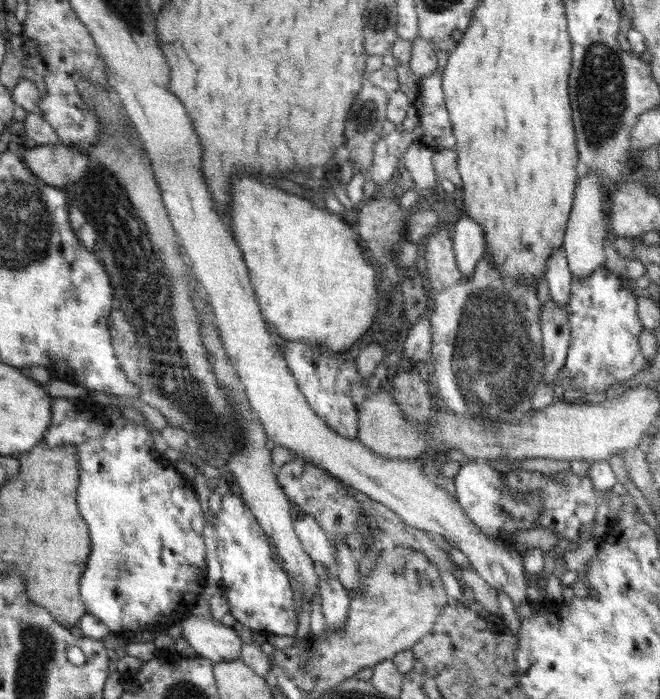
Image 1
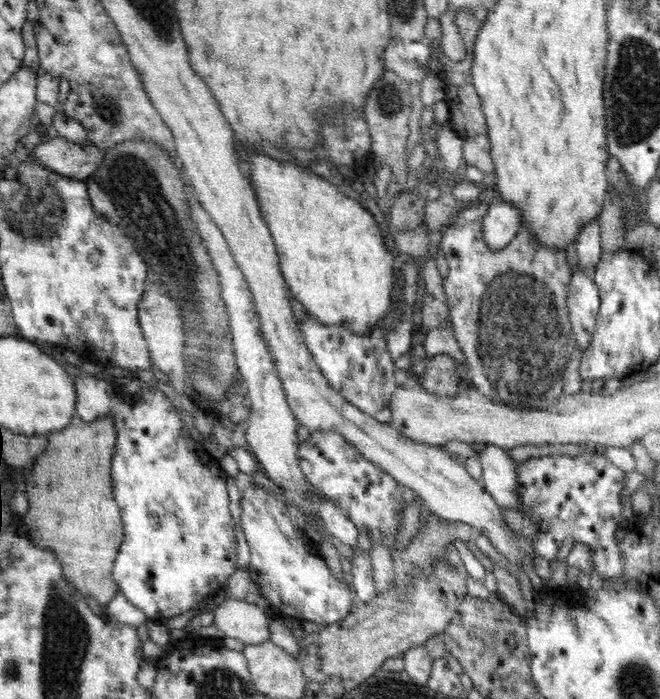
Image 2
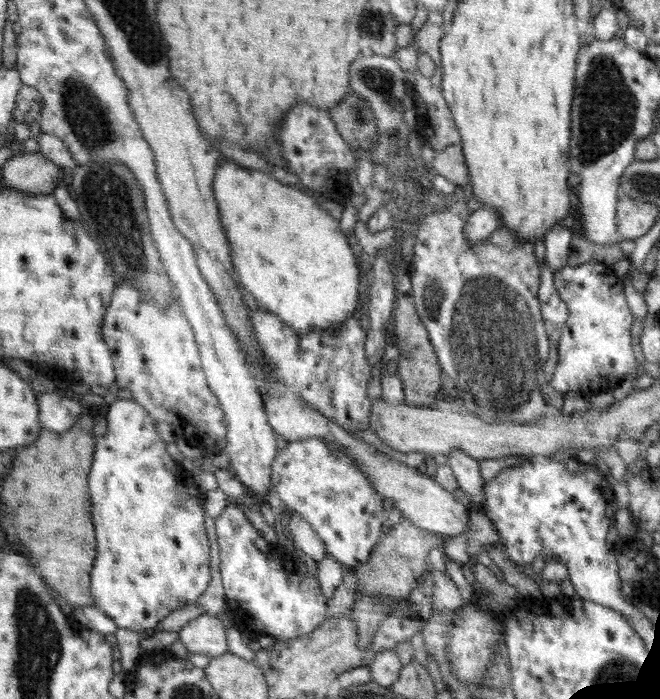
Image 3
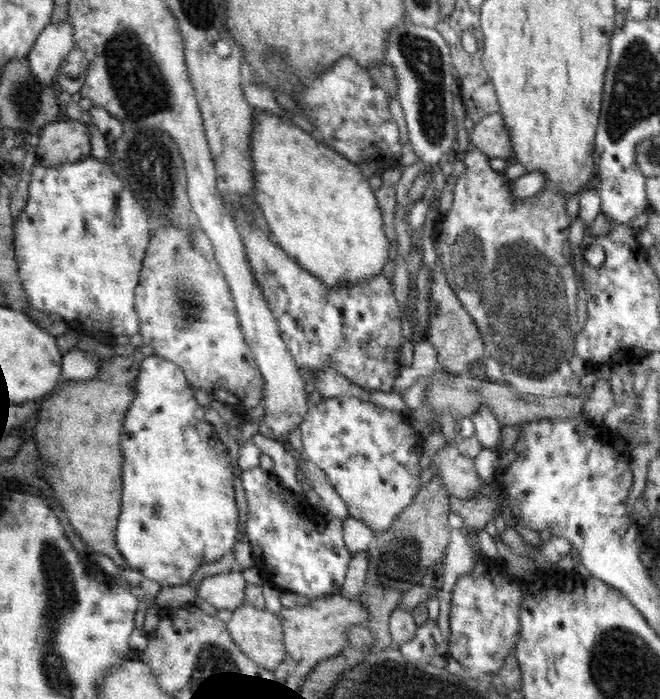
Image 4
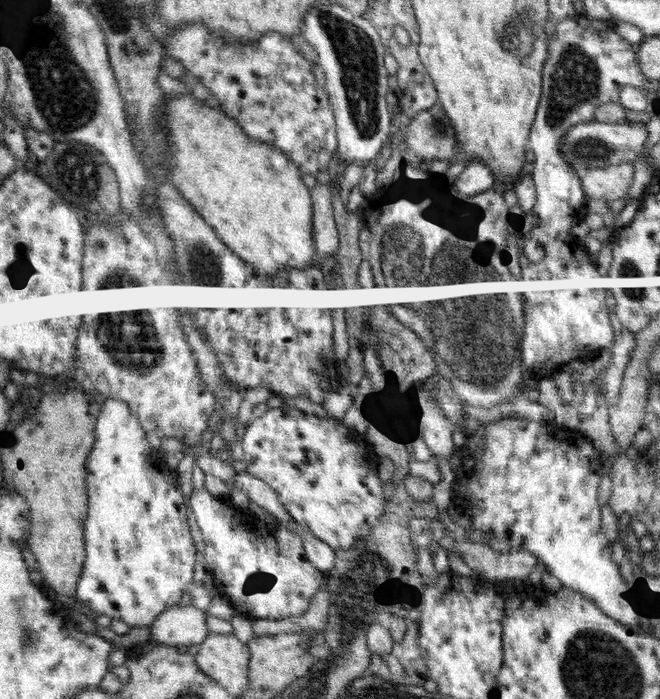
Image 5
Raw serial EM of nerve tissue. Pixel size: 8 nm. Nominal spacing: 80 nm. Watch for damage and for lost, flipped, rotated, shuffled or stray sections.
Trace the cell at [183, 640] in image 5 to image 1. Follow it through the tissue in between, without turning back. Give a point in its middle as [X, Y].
[219, 643]

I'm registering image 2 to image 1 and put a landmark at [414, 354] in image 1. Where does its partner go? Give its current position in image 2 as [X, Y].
[439, 344]

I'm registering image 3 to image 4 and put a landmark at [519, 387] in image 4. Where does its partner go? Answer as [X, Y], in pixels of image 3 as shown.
[491, 418]

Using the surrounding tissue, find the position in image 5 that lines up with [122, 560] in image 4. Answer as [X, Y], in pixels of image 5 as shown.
[87, 606]

